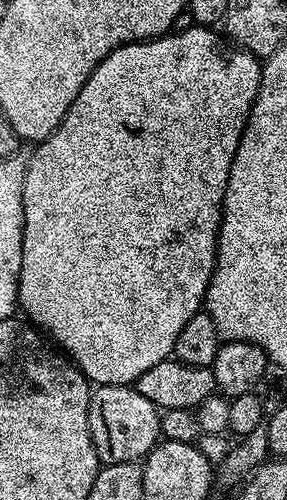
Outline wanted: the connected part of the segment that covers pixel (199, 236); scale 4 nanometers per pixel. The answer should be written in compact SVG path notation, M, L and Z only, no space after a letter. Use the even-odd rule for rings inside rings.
M201 25L189 26L183 31L175 30L173 33L160 35L157 39L126 43L108 53L108 57L98 62L84 89L80 89L64 121L60 121L58 128L37 144L31 150L34 152L26 159L18 305L23 312L26 310L30 314L29 322L39 332L49 336L94 385L128 387L137 384L138 378L148 373L152 365L160 365L160 361L171 358L176 337L180 337L184 325L188 325L193 315L203 310L206 290L212 281L214 262L218 256L218 230L222 224L222 202L228 185L228 173L232 169L240 137L260 89L262 63L254 52L244 51L221 34L218 36L217 30Z

